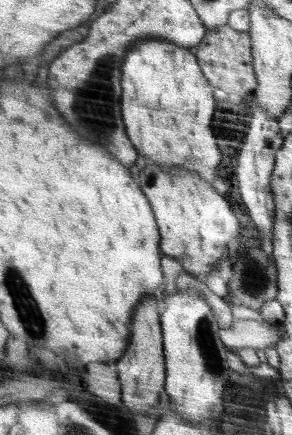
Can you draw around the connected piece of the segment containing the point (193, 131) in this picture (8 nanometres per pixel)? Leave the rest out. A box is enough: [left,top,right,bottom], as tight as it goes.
[123,39,223,183]

